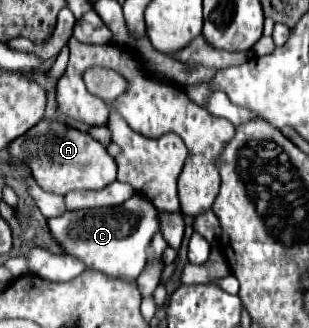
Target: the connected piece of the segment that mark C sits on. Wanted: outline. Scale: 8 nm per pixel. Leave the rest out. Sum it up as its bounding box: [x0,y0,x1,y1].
[47,194,159,280]

